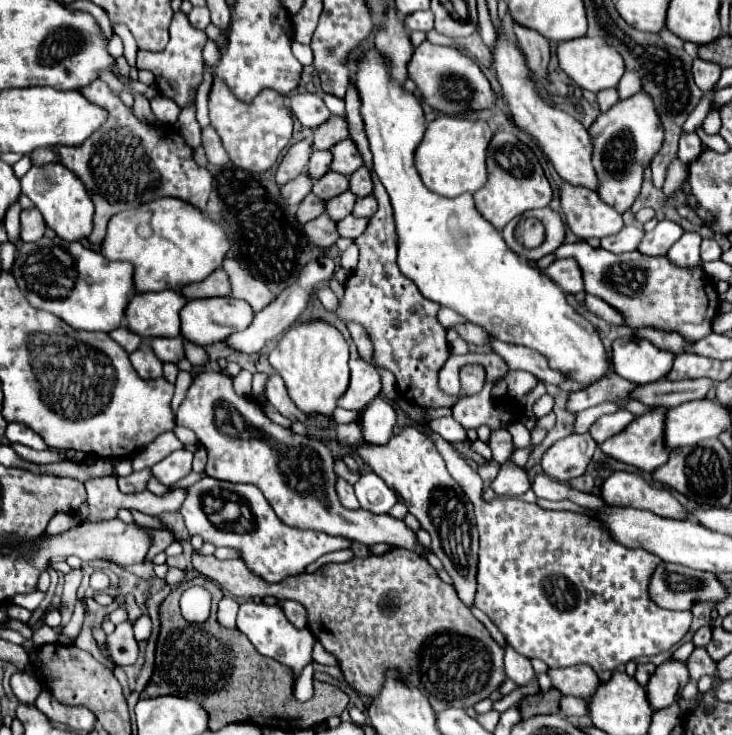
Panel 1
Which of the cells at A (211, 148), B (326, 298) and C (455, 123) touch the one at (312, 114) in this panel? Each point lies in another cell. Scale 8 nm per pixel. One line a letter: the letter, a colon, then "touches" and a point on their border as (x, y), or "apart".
A: apart
B: apart
C: apart

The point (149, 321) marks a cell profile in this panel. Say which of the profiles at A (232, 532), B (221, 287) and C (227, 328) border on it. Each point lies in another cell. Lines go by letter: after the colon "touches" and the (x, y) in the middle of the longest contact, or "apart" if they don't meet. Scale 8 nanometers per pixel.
A: apart
B: touches (184, 295)
C: touches (180, 319)

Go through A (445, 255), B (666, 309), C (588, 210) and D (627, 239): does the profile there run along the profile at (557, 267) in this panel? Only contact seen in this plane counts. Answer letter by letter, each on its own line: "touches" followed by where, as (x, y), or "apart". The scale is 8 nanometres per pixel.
A: touches (553, 282)
B: touches (578, 268)
C: apart
D: apart

